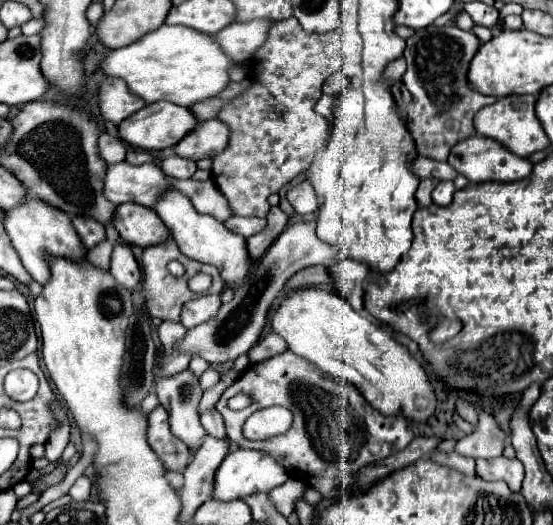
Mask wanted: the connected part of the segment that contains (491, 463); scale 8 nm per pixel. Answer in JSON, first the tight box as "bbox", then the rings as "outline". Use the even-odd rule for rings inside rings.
{"bbox":[477,456,523,492],"outline":[[[505,456],[499,458],[491,458],[491,460],[477,460],[477,476],[481,476],[483,480],[503,480],[509,484],[509,488],[513,492],[519,492],[521,482],[523,482],[523,464],[515,458],[509,460]]]}

